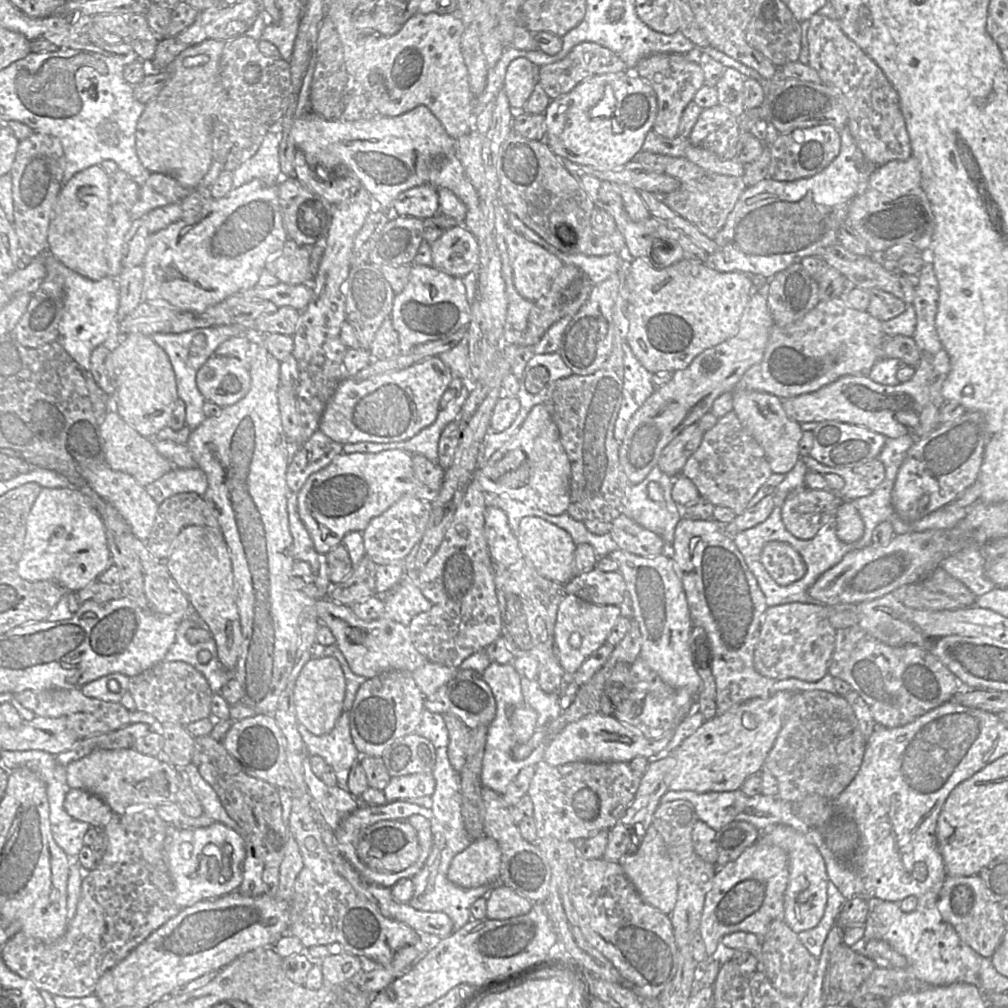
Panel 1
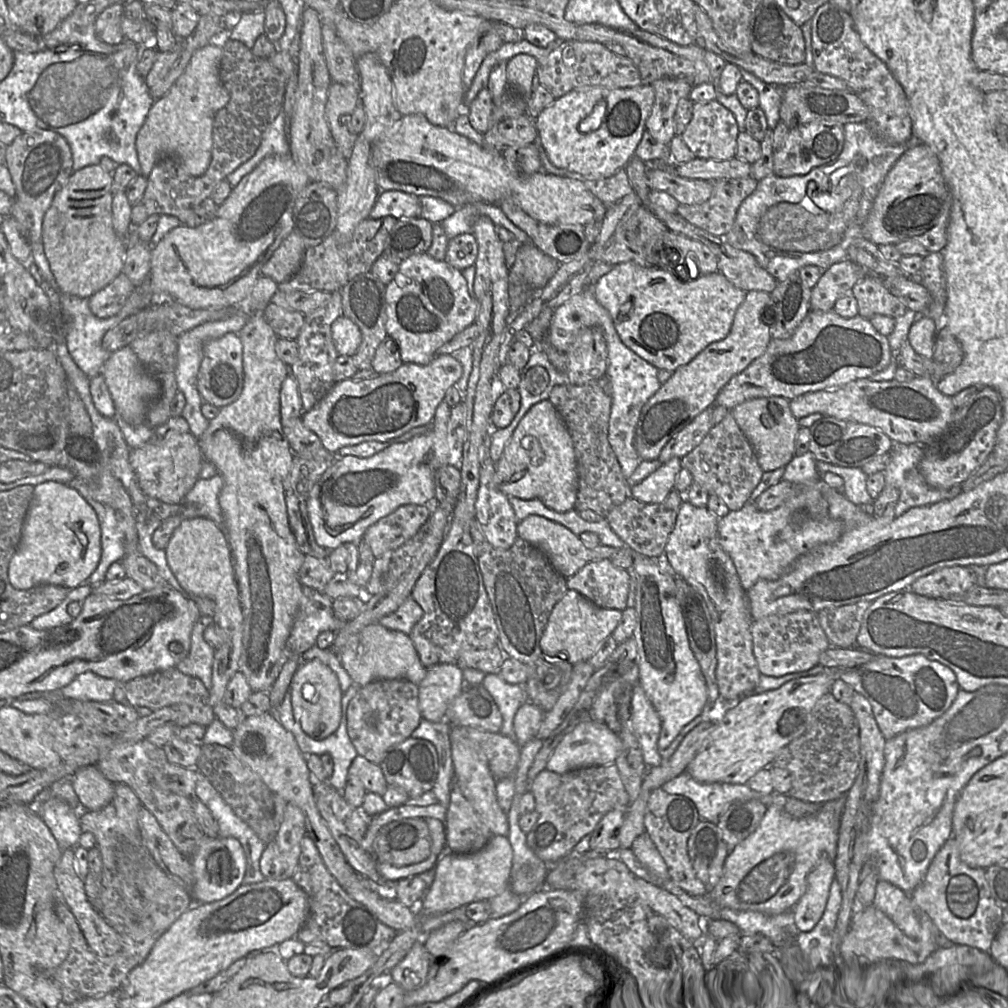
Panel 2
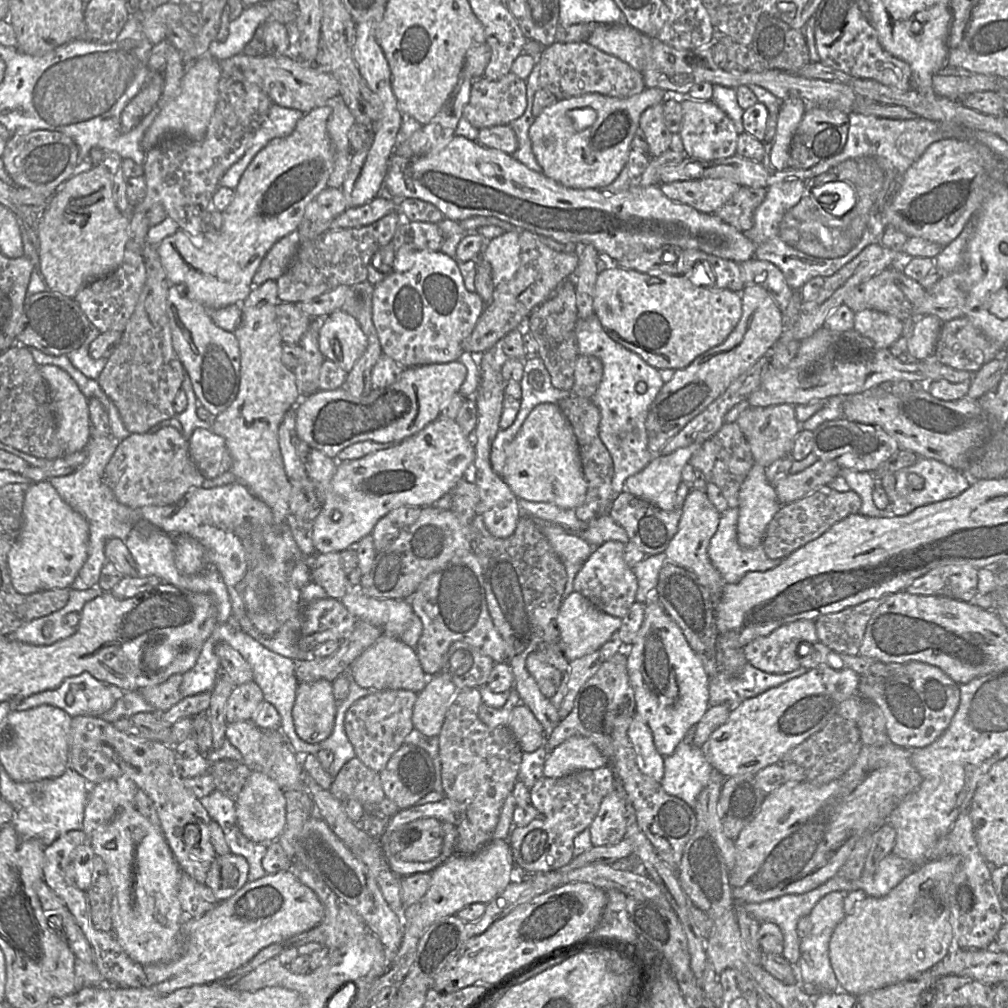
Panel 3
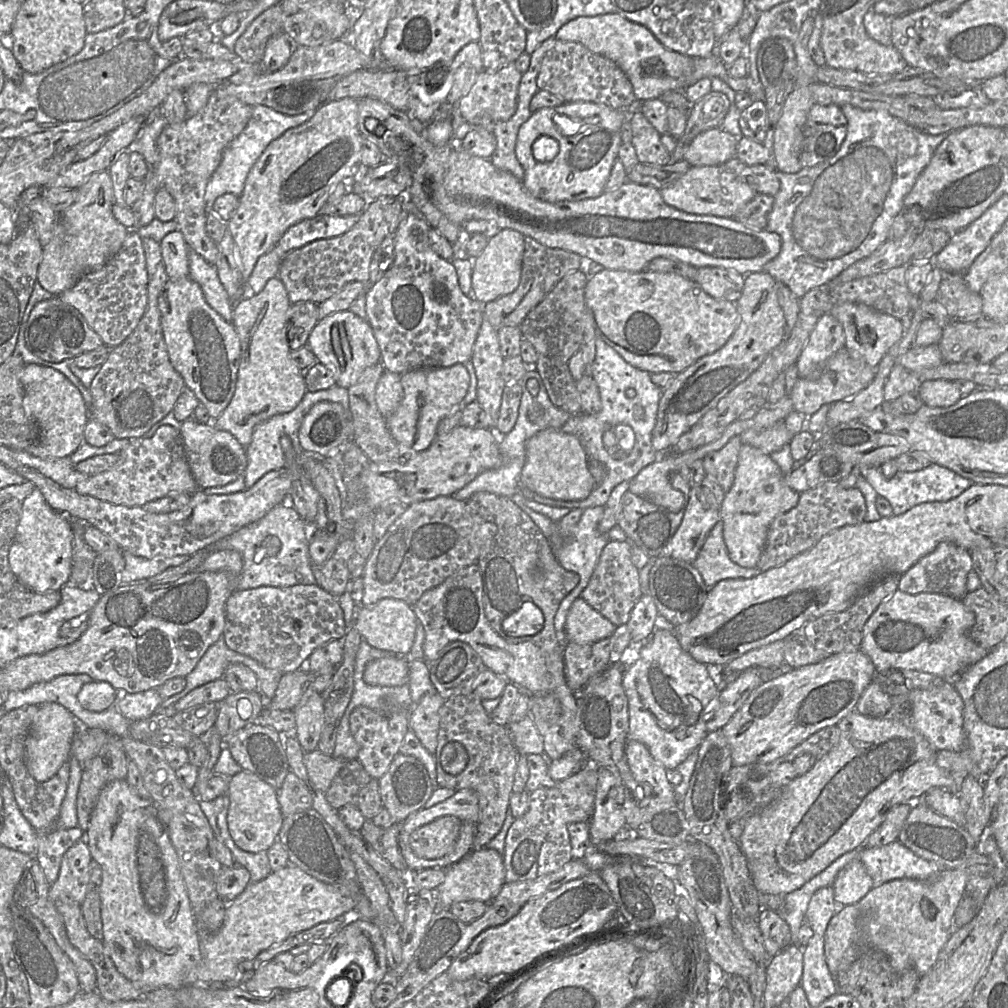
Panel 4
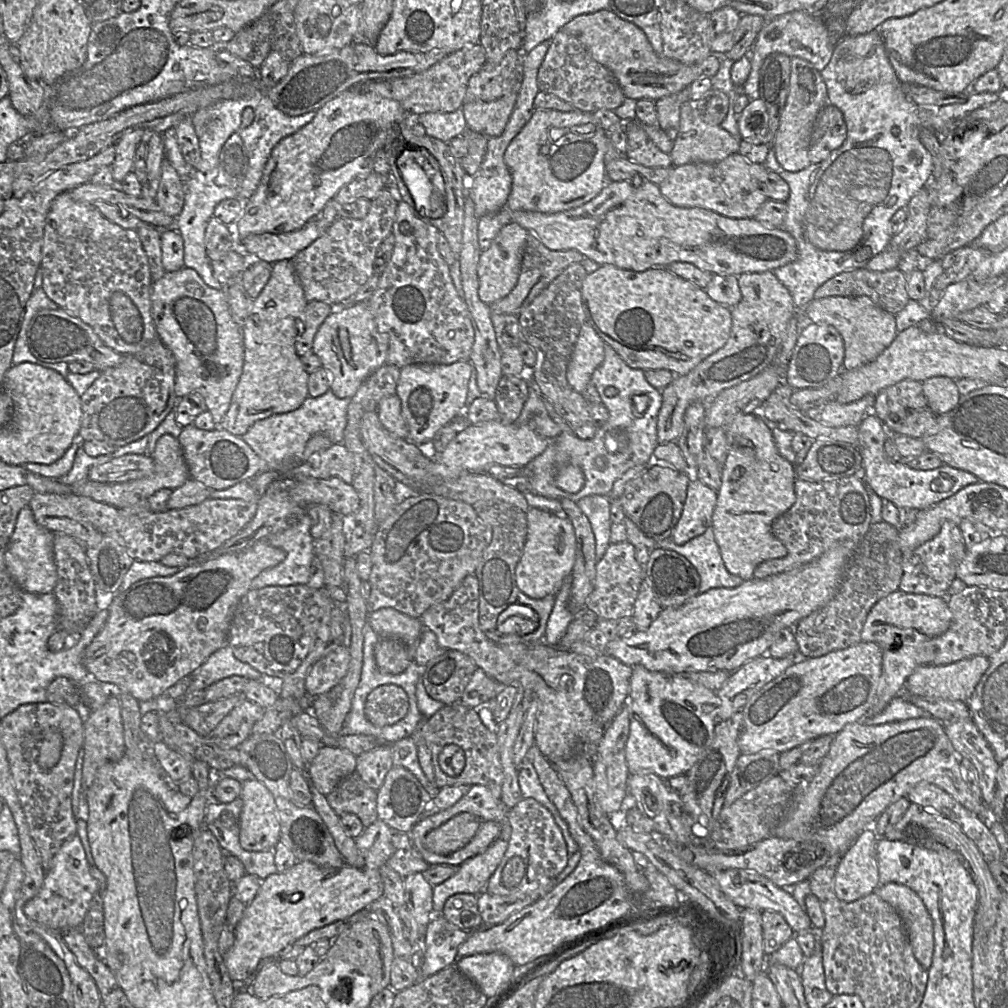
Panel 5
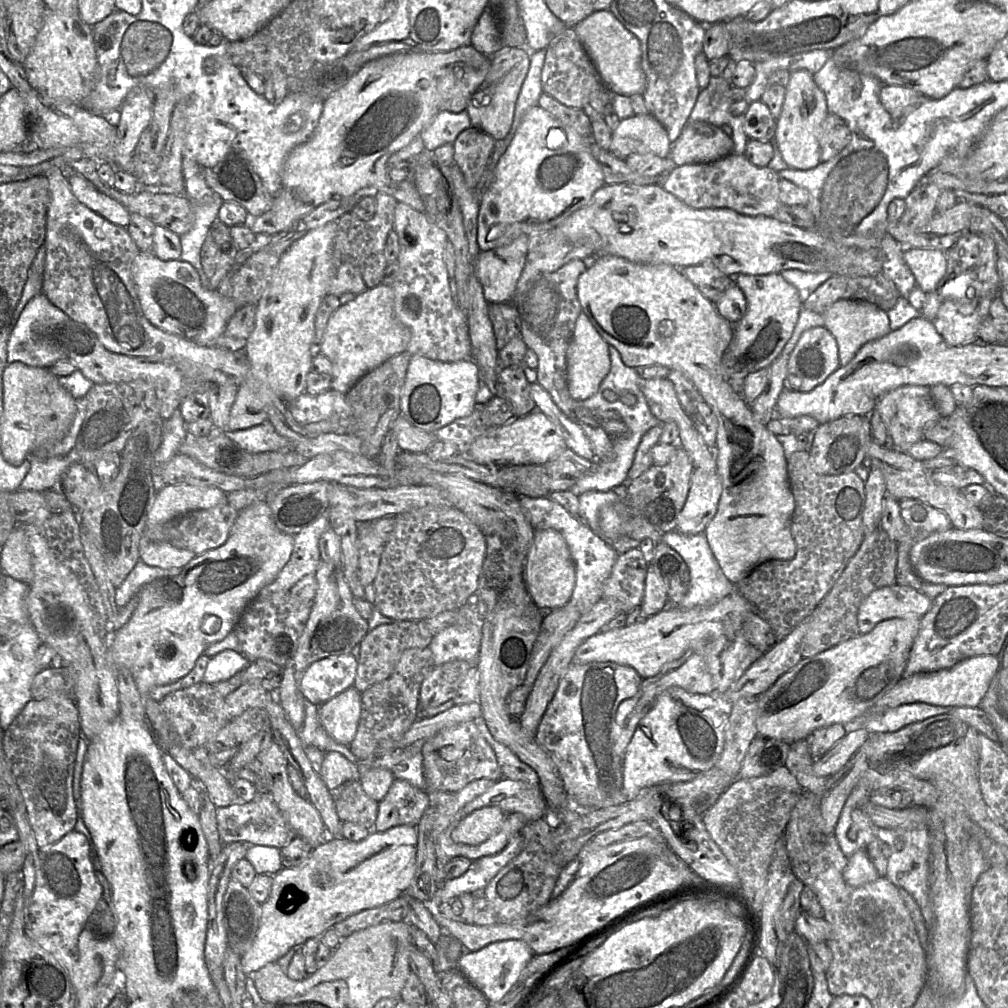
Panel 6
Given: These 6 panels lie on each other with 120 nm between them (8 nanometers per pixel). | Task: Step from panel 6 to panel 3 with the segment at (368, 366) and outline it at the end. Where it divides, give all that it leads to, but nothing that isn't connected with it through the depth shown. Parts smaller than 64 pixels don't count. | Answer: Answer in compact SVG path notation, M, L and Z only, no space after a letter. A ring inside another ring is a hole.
M337 310L323 319L318 344L326 360L349 373L365 352L368 340L352 316L343 310Z

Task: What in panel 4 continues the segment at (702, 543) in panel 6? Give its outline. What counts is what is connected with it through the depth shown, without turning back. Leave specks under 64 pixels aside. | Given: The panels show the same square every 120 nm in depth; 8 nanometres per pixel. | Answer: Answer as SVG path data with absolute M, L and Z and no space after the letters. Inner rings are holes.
M721 519L709 532L692 565L699 571L708 588L722 580L731 578L748 579L762 573L756 567L745 568L730 559L723 538L723 522Z

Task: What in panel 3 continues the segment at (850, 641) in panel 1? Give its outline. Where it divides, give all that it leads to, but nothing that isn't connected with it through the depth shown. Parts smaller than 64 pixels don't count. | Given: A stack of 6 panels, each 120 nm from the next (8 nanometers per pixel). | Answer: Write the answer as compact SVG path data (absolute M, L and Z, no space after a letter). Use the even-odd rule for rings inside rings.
M922 662L904 664L904 672L873 685L861 683L858 694L875 703L885 717L889 741L906 749L933 743L949 726L959 702L959 685L940 668Z

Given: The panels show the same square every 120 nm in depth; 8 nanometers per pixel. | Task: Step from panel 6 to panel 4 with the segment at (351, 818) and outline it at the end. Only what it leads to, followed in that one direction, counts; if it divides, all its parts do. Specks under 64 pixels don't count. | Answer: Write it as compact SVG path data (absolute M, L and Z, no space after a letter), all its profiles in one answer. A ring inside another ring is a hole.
M358 759L349 760L336 774L329 789L325 793L326 800L336 810L345 805L355 806L365 819L373 819L382 807L379 793L379 782L372 778Z

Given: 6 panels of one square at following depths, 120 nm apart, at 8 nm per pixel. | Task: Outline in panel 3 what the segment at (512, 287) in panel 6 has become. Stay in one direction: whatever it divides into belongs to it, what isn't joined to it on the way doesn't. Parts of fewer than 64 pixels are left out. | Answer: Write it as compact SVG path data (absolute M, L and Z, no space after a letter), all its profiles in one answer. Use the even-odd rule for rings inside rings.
M505 231L502 235L487 241L481 251L492 271L492 281L496 286L510 280L520 265L520 231Z

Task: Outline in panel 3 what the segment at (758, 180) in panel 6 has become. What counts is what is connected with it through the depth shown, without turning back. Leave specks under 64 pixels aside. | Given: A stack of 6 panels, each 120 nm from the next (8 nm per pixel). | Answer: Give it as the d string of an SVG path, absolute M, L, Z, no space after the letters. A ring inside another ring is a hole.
M725 178L675 181L658 185L670 200L713 214L739 190L740 185Z

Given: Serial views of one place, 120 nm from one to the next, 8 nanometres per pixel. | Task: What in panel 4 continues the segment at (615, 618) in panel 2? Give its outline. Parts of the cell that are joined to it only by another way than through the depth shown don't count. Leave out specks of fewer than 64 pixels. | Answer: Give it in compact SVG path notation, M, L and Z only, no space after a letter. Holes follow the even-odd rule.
M581 597L571 605L565 624L567 643L588 644L610 638L616 626Z

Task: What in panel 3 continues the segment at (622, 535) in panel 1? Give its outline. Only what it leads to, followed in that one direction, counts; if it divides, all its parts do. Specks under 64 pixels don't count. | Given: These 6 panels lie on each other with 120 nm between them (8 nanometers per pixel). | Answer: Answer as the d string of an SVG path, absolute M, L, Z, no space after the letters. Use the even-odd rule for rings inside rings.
M683 481L679 484L674 508L670 511L662 510L624 490L615 497L609 515L624 528L629 542L633 542L646 556L661 554L666 551L678 530L684 502L690 490L690 486Z

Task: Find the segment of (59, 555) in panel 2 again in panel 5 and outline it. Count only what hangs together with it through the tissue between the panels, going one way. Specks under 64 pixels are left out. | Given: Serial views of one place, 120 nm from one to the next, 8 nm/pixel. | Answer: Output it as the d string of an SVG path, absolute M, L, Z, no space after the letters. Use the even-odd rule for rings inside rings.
M29 506L18 514L14 532L5 552L5 563L8 572L15 582L31 593L52 593L57 582L57 568L53 551L54 533L41 527L34 519Z

